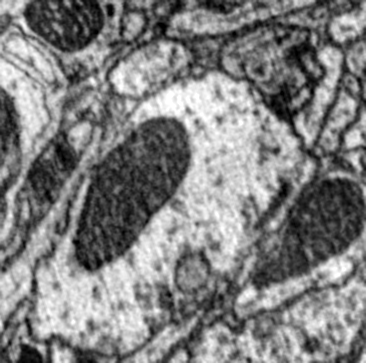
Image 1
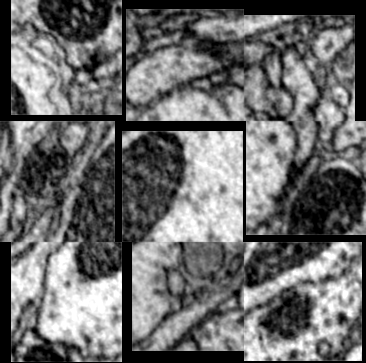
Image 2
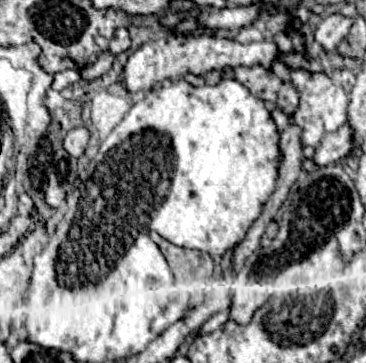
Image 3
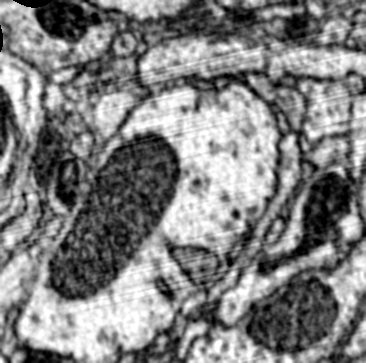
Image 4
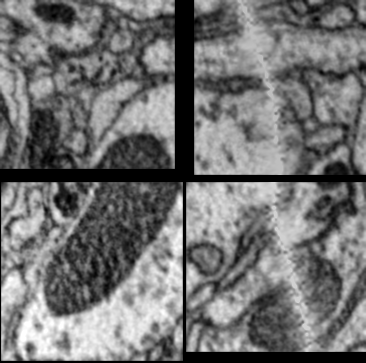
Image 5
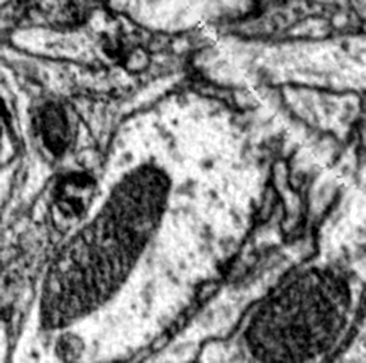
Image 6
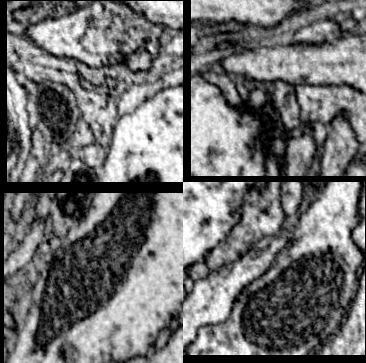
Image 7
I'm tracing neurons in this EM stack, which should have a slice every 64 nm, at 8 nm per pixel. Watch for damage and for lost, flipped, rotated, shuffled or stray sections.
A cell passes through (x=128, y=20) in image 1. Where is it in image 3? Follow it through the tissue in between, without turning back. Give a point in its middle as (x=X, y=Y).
(x=121, y=41)

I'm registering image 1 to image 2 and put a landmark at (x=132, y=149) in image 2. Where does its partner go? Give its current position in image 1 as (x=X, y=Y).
(x=133, y=140)

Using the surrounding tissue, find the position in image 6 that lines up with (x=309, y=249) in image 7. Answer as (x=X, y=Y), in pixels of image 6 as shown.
(x=315, y=263)

